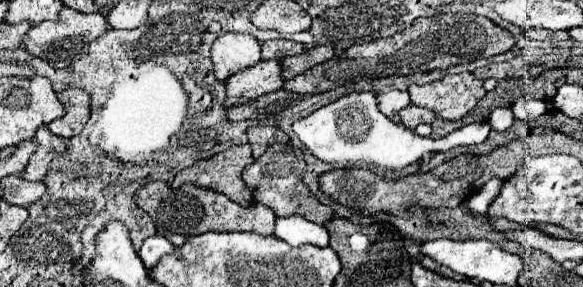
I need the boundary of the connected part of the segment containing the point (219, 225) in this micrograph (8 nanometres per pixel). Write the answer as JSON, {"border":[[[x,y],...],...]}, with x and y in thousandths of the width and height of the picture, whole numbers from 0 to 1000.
{"border":[[[256,634],[249,648],[242,648],[232,669],[232,711],[249,732],[266,787],[269,808],[276,822],[283,822],[286,836],[297,843],[300,864],[307,864],[314,850],[314,836],[321,836],[324,822],[338,822],[348,808],[441,808],[441,815],[468,815],[472,794],[472,746],[468,732],[458,732],[458,718],[410,718],[407,704],[393,697],[389,683],[369,669],[369,662],[355,662],[355,655],[341,655],[331,641],[314,641],[307,655],[286,655],[286,634]]]}

